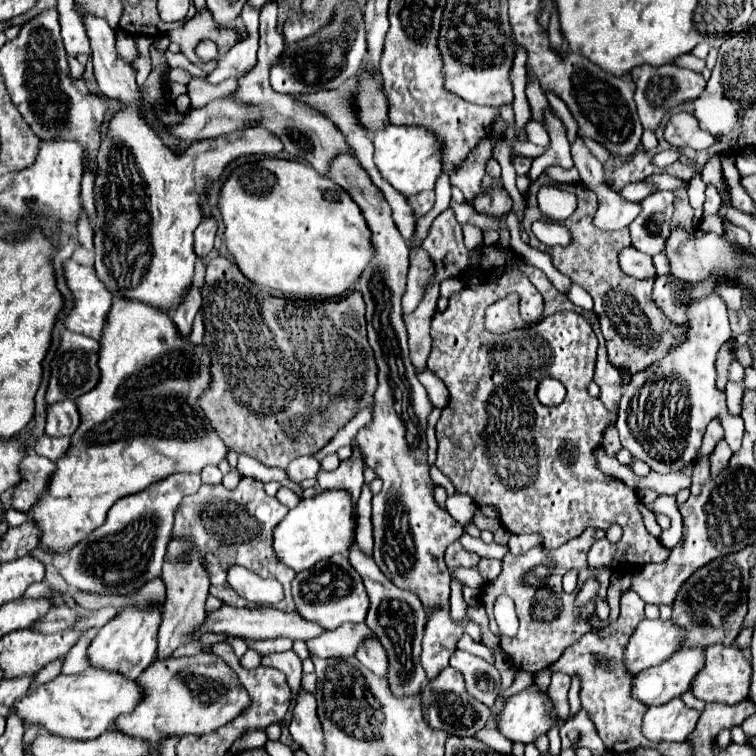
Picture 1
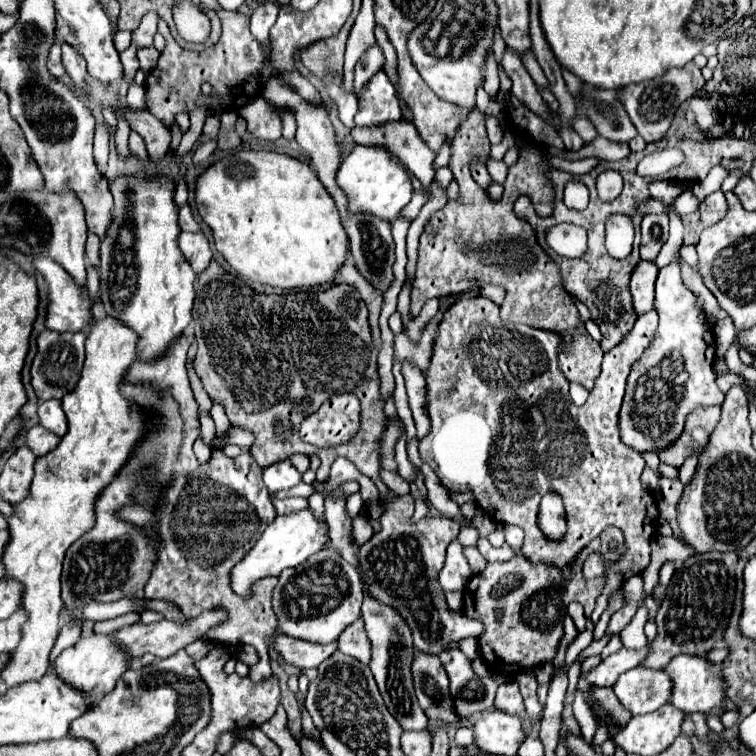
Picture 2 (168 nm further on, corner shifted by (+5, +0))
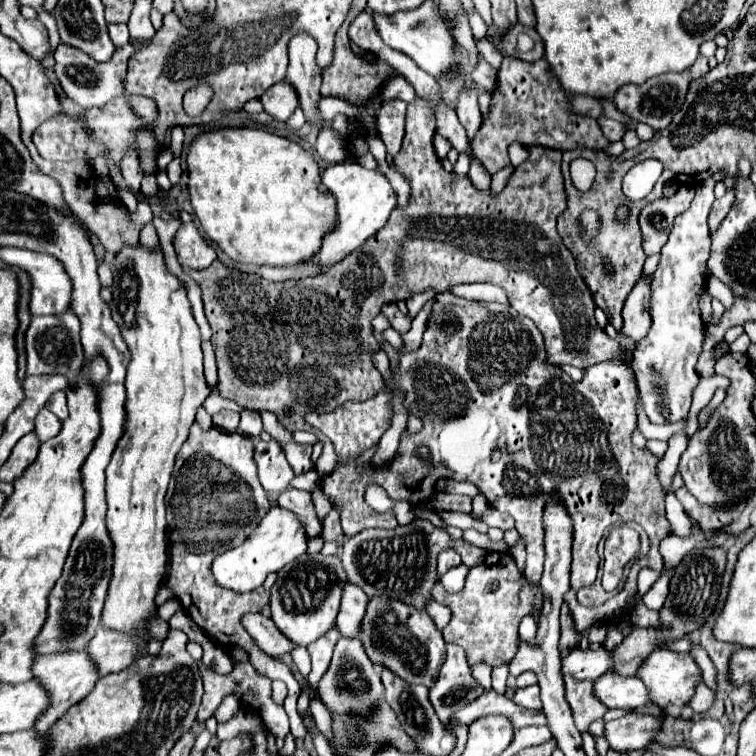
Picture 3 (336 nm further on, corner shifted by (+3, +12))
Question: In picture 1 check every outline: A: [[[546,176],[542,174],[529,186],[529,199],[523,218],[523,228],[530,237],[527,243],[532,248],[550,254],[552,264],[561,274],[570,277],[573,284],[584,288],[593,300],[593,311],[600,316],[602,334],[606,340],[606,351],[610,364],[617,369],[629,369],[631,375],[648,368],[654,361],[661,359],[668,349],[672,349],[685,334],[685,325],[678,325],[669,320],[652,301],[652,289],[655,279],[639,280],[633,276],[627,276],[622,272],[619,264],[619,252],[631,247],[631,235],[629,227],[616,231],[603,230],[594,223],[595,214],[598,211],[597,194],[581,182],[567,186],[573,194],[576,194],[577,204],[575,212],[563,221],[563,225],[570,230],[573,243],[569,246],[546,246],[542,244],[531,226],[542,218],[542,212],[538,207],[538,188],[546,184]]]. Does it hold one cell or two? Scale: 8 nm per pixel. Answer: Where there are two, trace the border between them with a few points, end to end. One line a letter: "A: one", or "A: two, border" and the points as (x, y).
A: one

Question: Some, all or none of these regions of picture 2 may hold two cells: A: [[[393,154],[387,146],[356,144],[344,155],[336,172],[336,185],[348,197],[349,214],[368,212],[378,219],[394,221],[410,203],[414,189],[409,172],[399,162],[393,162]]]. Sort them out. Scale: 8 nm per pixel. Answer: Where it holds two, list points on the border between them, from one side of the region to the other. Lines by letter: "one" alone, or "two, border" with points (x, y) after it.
A: one

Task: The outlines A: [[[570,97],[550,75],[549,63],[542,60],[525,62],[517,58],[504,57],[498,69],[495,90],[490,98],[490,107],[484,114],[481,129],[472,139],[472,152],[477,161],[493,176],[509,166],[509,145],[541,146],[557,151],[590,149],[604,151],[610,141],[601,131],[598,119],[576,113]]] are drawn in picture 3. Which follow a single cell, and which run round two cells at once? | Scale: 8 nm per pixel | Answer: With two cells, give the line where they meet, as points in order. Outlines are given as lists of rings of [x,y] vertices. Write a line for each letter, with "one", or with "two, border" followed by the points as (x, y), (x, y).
A: one

